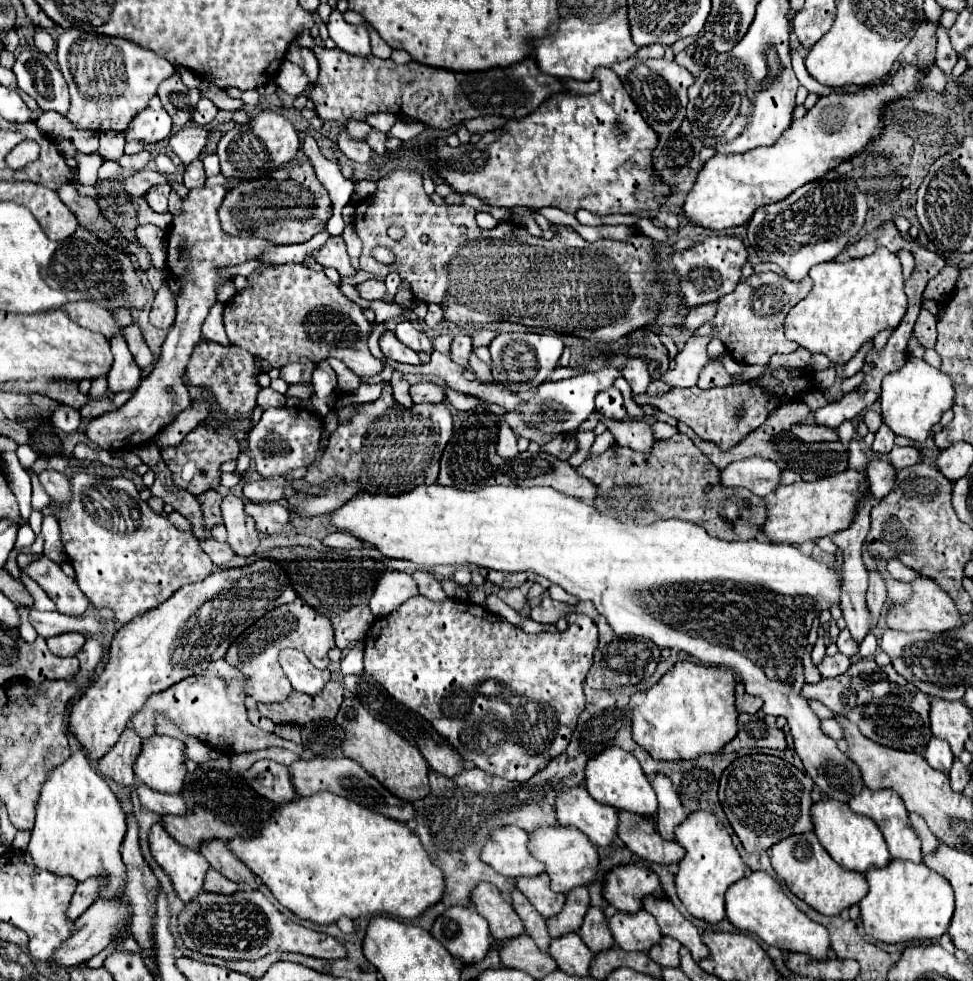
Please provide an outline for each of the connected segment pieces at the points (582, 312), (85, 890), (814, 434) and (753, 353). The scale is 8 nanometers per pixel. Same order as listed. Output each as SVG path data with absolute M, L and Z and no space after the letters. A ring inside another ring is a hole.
M396 167L392 173L388 173L386 177L382 177L378 181L378 189L374 195L362 199L356 203L356 215L354 215L354 225L356 225L356 231L364 243L364 251L360 255L360 269L362 271L368 271L368 273L374 273L374 275L380 275L380 277L386 277L390 271L398 271L402 279L406 279L412 287L412 293L418 301L424 301L424 303L438 303L442 309L444 309L444 317L452 323L458 323L458 325L488 325L492 321L512 321L512 323L522 323L522 325L528 325L528 327L546 327L546 329L552 329L556 333L566 333L566 335L578 335L578 337L586 337L586 339L594 339L594 341L600 341L604 339L604 343L610 343L610 341L616 341L618 337L650 323L654 317L656 317L656 311L658 311L658 301L660 301L660 295L662 295L662 289L660 285L656 285L656 267L654 267L654 247L652 247L652 241L642 235L640 231L632 229L632 235L626 243L620 243L620 241L608 241L608 239L602 239L602 241L596 241L596 243L588 243L584 241L576 231L570 231L570 229L562 229L562 231L556 231L556 235L546 241L542 237L532 237L522 225L512 225L512 223L500 223L496 225L494 229L480 229L476 225L476 219L474 219L474 209L468 207L468 205L438 205L434 203L424 187L422 187L422 175L420 171L416 169L404 169L404 167ZM392 225L398 225L404 229L404 237L394 241L388 237L388 227ZM422 235L428 235L428 243L422 243ZM372 247L388 247L392 253L394 253L394 263L390 265L384 265L380 261L376 261L372 257Z
M90 877L90 879L78 883L76 893L74 893L72 901L70 901L68 917L72 917L72 919L80 917L96 901L96 897L100 895L100 889L102 889L102 885L106 881L108 881L108 877Z
M794 425L794 435L806 443L818 443L818 441L838 441L836 429L822 427L822 425Z
M758 273L746 281L740 281L732 293L724 295L718 301L716 315L696 329L692 337L718 337L738 363L768 365L772 353L792 353L798 347L796 341L790 341L784 335L784 317L810 293L810 289L810 277L800 283L792 283L776 273Z

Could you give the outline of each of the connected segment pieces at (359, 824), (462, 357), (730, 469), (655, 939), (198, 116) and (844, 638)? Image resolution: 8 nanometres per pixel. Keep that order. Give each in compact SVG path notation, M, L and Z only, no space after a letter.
M328 791L278 807L272 821L264 825L260 835L236 837L228 841L228 847L262 879L262 883L284 907L288 907L300 919L320 925L332 925L340 917L358 919L364 915L416 919L428 907L436 905L446 889L444 873L430 861L420 839L406 827L406 823L386 819L380 813Z
M456 335L452 339L452 349L450 349L450 359L462 367L468 367L468 357L472 353L472 339L468 335Z
M748 457L744 461L734 461L722 469L722 485L746 487L758 497L766 497L780 485L782 469L764 457Z
M648 911L640 913L616 913L608 919L614 941L624 951L642 951L648 953L654 945L662 941L662 931L656 919Z
M200 99L198 105L196 105L196 109L194 109L192 121L198 123L198 125L206 125L206 123L214 121L216 113L218 113L218 107L210 99Z
M848 629L840 631L836 645L838 645L838 651L840 651L842 655L846 655L846 657L854 657L854 655L856 655L856 643L852 641L852 637L850 637Z

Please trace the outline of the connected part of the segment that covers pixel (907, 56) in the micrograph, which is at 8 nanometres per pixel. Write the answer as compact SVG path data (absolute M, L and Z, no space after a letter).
M922 23L916 31L916 35L910 39L910 43L900 53L900 63L914 65L918 69L928 69L934 65L936 55L936 25Z

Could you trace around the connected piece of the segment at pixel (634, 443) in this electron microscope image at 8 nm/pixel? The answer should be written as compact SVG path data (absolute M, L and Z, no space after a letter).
M608 419L606 427L608 427L608 431L612 431L618 445L626 445L634 451L646 453L650 449L650 445L654 443L650 423L646 423L644 419L628 419L628 421Z

